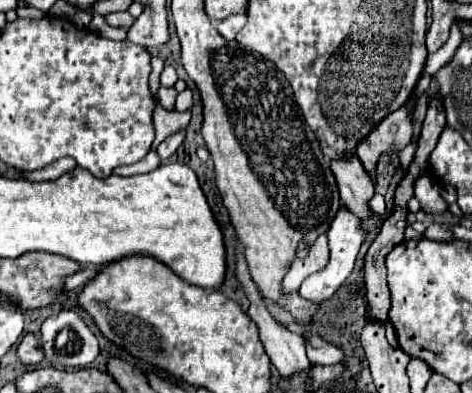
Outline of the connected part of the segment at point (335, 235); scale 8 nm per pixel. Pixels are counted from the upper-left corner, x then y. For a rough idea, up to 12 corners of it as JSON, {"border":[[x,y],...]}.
{"border":[[340,208],[328,228],[330,262],[300,286],[322,304],[354,268],[364,242],[360,218]]}

